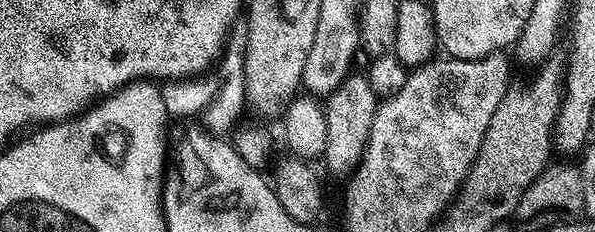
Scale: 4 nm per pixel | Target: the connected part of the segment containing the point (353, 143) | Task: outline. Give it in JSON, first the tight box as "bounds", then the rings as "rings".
{"bounds":[322,72,381,176],"rings":[[[352,72],[347,79],[326,95],[323,111],[325,112],[325,152],[322,161],[327,162],[331,170],[340,170],[343,176],[354,171],[363,158],[365,148],[369,144],[369,136],[373,128],[375,114],[379,110],[381,98],[371,86],[366,73]]]}

